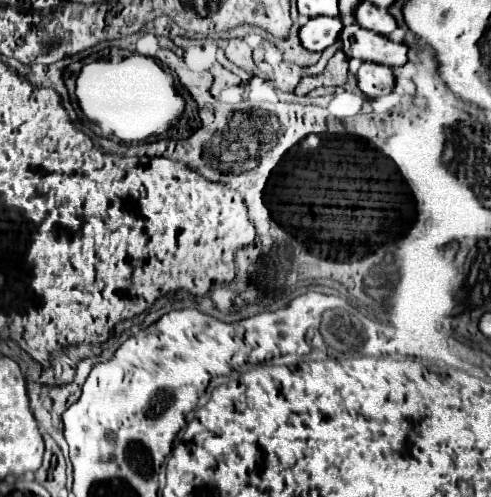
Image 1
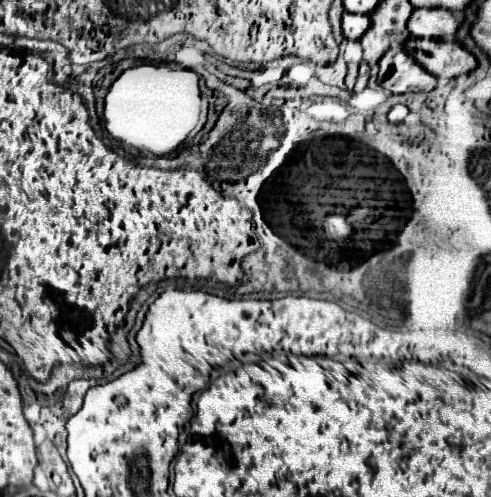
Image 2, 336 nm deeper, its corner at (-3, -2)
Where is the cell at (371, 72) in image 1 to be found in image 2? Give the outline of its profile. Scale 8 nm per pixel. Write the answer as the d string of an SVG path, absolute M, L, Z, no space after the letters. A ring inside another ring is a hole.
M393 45L379 59L377 65L379 65L377 83L391 93L431 91L437 83L437 79L431 73L427 73L403 51L403 45Z

